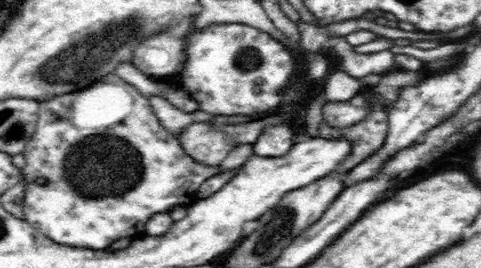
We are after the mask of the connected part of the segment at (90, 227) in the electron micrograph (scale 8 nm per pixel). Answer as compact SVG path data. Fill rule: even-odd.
M106 73L104 80L98 79L84 90L55 96L44 103L39 103L39 119L35 133L22 153L26 160L26 166L20 169L21 178L25 184L23 202L25 221L31 224L32 228L46 234L50 240L58 242L58 244L92 251L109 248L112 242L126 238L126 236L132 236L132 234L144 234L144 224L136 224L136 222L147 222L152 215L170 213L175 206L187 207L193 204L196 201L196 191L200 184L220 173L220 165L208 166L192 159L192 156L186 153L177 138L172 137L164 127L160 126L158 117L150 106L148 96L140 93L135 85L122 81L115 73ZM38 178L44 178L46 182L38 184Z

